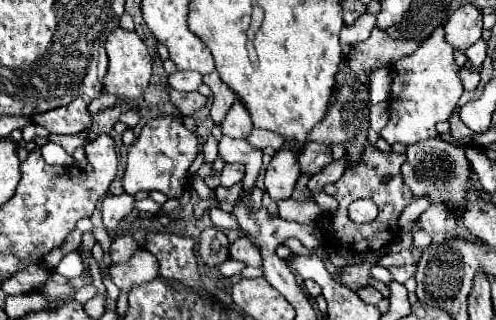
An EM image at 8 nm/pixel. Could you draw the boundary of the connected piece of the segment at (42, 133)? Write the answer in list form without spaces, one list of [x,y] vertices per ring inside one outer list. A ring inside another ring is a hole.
[[[28,123],[28,125],[22,129],[22,139],[24,139],[24,141],[32,141],[32,139],[36,139],[36,137],[48,139],[48,129],[44,129],[44,127],[40,127],[40,125]]]

